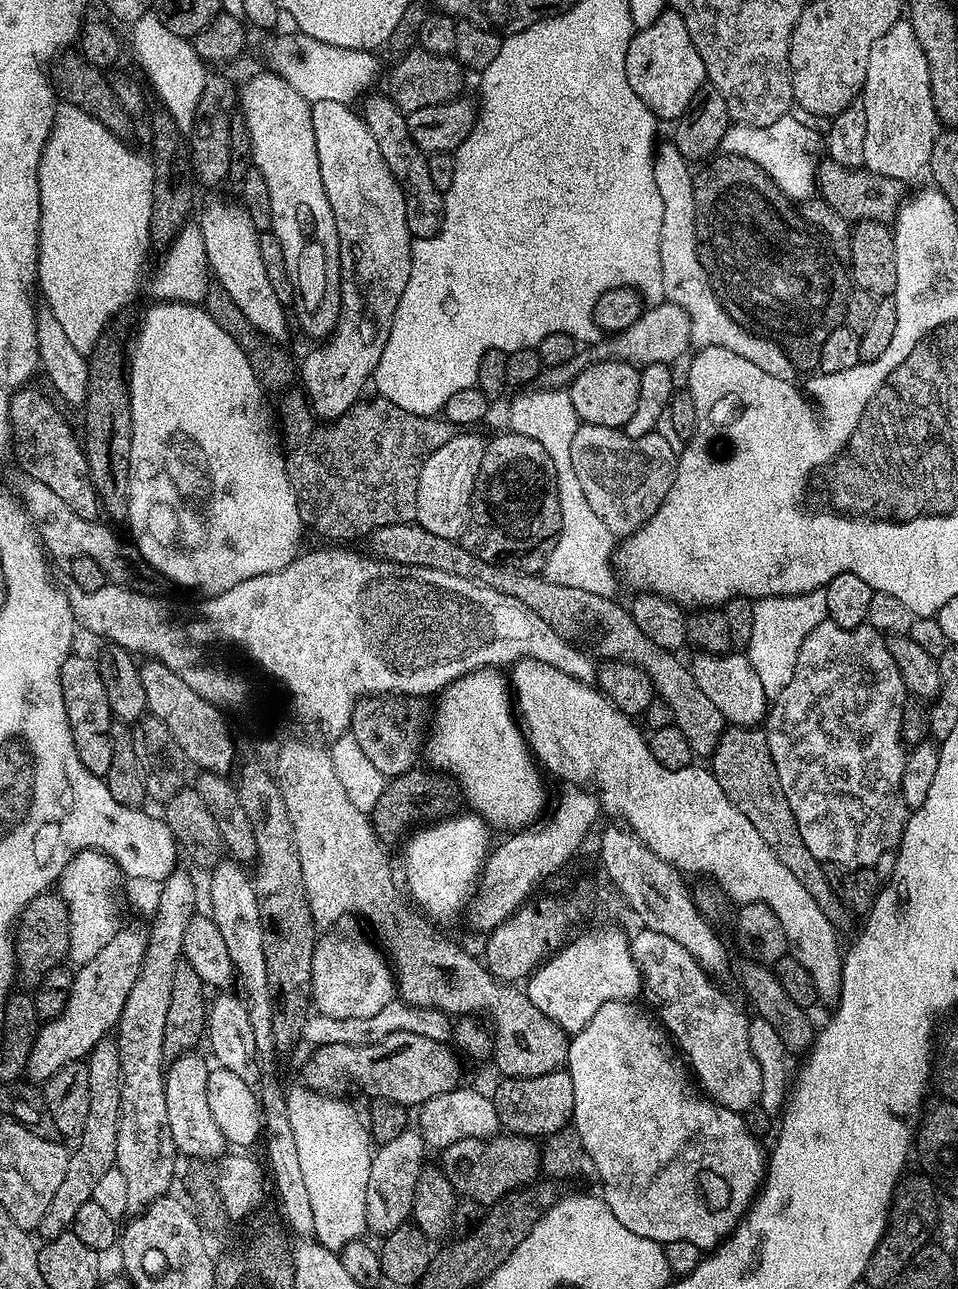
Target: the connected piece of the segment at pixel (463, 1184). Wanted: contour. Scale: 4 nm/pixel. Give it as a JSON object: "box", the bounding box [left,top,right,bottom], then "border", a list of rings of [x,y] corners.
{"box":[438,1134,541,1204],"border":[[[497,1134],[487,1140],[462,1138],[439,1153],[438,1167],[444,1172],[456,1194],[476,1204],[497,1204],[507,1192],[526,1188],[541,1175],[540,1144],[535,1139]]]}

